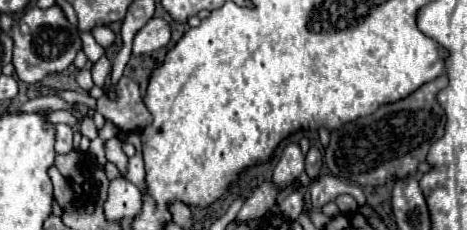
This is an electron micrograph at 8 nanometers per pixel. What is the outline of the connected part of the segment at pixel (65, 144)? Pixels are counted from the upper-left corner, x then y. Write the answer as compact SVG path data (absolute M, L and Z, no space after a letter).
M53 124L55 130L55 152L67 154L73 148L73 130L67 124Z

